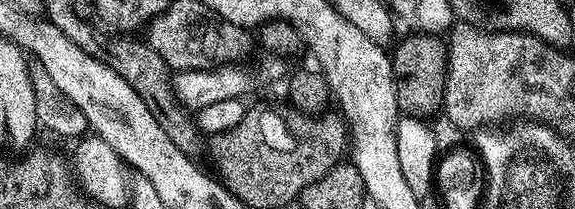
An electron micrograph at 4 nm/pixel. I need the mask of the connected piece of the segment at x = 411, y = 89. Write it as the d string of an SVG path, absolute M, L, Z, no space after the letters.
M408 34L400 45L391 49L392 77L396 83L396 101L405 117L432 118L443 109L446 78L448 77L448 46L436 34Z

